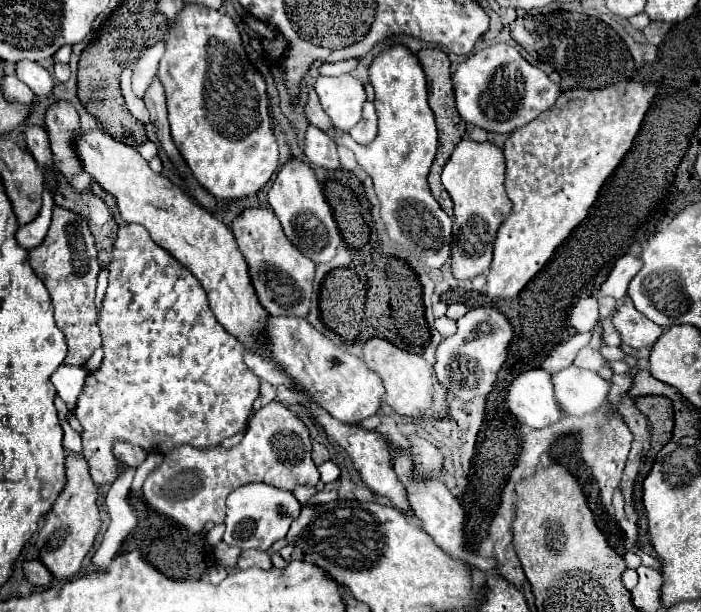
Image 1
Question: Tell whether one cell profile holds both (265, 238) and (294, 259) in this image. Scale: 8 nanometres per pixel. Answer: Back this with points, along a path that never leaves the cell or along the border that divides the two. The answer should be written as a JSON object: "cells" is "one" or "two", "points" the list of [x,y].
{"cells":"one","points":[[275,257]]}

